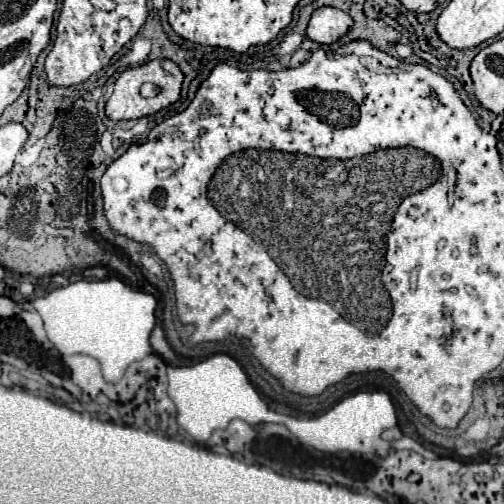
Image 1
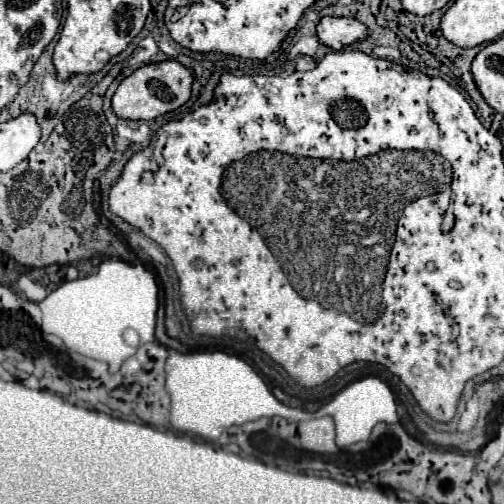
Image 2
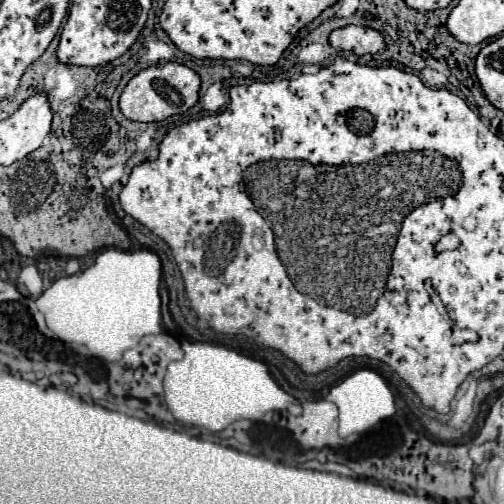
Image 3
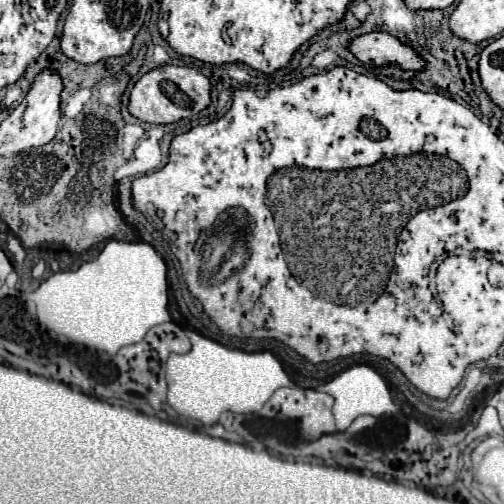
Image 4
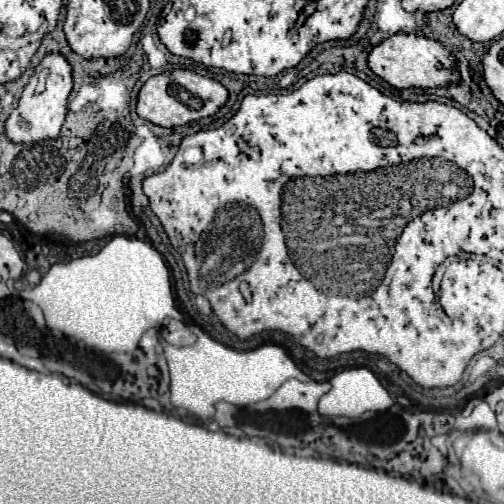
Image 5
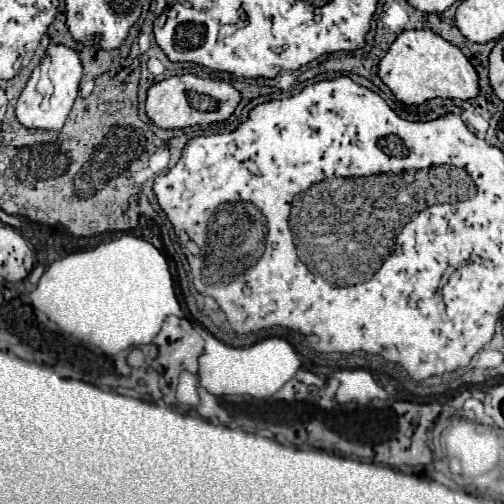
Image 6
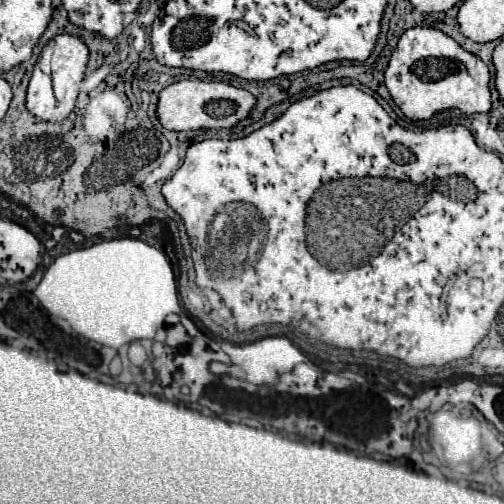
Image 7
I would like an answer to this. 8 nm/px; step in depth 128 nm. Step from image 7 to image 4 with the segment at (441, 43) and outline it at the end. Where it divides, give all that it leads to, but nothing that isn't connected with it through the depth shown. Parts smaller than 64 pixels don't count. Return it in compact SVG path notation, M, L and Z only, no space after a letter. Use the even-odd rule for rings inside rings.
M368 32L356 36L348 42L348 50L366 66L386 66L400 64L406 70L422 70L424 60L418 52L388 32Z

